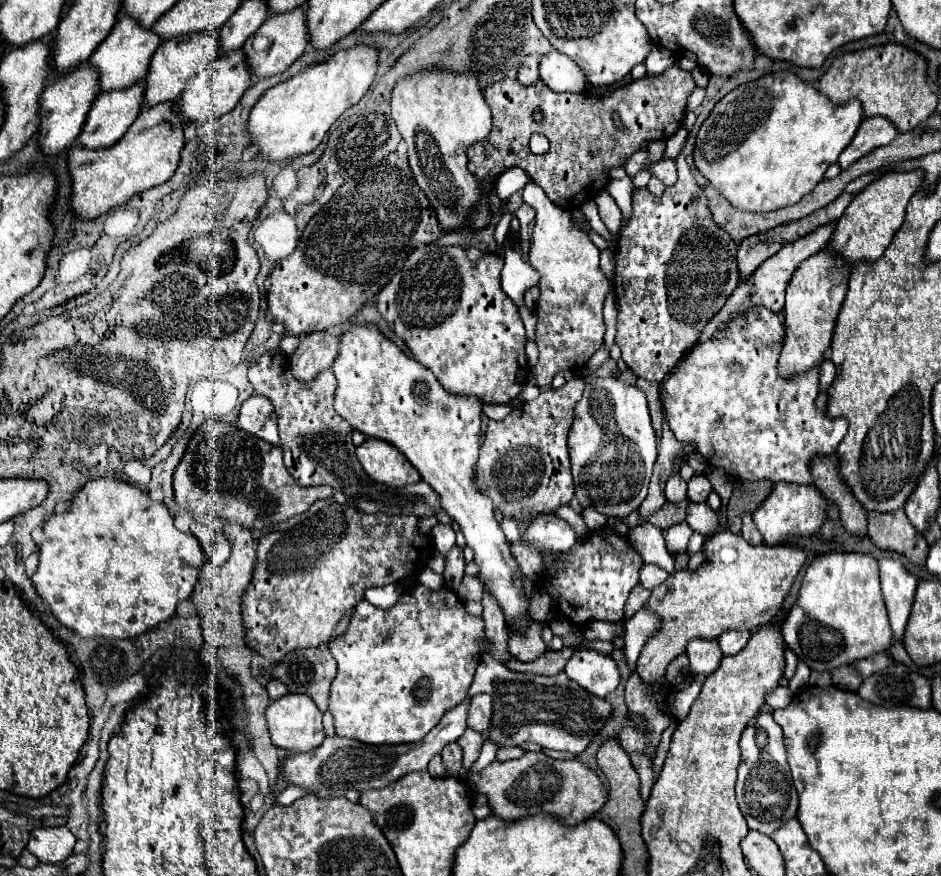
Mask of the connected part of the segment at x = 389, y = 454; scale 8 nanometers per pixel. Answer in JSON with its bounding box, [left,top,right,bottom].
[356,438,420,488]

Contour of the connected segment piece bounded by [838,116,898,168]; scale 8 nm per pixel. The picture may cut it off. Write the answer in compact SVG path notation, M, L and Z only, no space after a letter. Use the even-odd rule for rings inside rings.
M882 116L864 118L858 132L856 132L856 136L854 136L854 140L840 154L838 164L842 168L848 168L850 164L854 164L858 158L868 154L870 150L890 144L896 136L898 136L898 130L888 118L882 118Z

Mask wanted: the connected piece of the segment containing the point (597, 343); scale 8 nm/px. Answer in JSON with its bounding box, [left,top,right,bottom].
[524,180,610,388]

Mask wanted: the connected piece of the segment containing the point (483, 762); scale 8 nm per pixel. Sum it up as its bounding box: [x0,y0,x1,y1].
[470,740,498,772]

